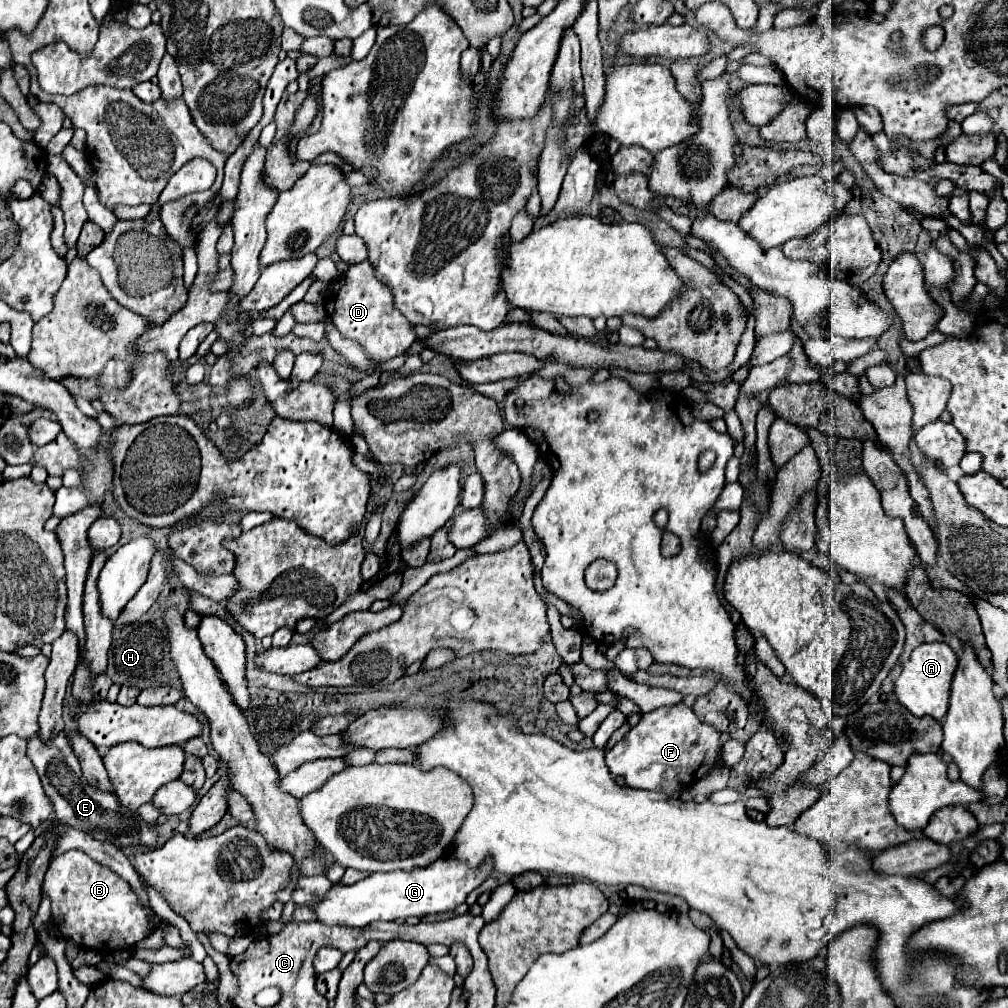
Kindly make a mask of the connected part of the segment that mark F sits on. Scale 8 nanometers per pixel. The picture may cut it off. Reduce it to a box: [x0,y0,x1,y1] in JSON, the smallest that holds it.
[606,704,720,794]

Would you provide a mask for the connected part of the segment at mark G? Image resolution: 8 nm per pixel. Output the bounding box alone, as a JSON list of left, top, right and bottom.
[312,856,492,928]

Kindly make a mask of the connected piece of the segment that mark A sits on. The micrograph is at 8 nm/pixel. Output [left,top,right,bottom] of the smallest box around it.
[894,642,958,720]

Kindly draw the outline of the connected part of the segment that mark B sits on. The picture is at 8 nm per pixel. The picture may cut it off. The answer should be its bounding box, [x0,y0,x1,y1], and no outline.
[44,850,152,950]

